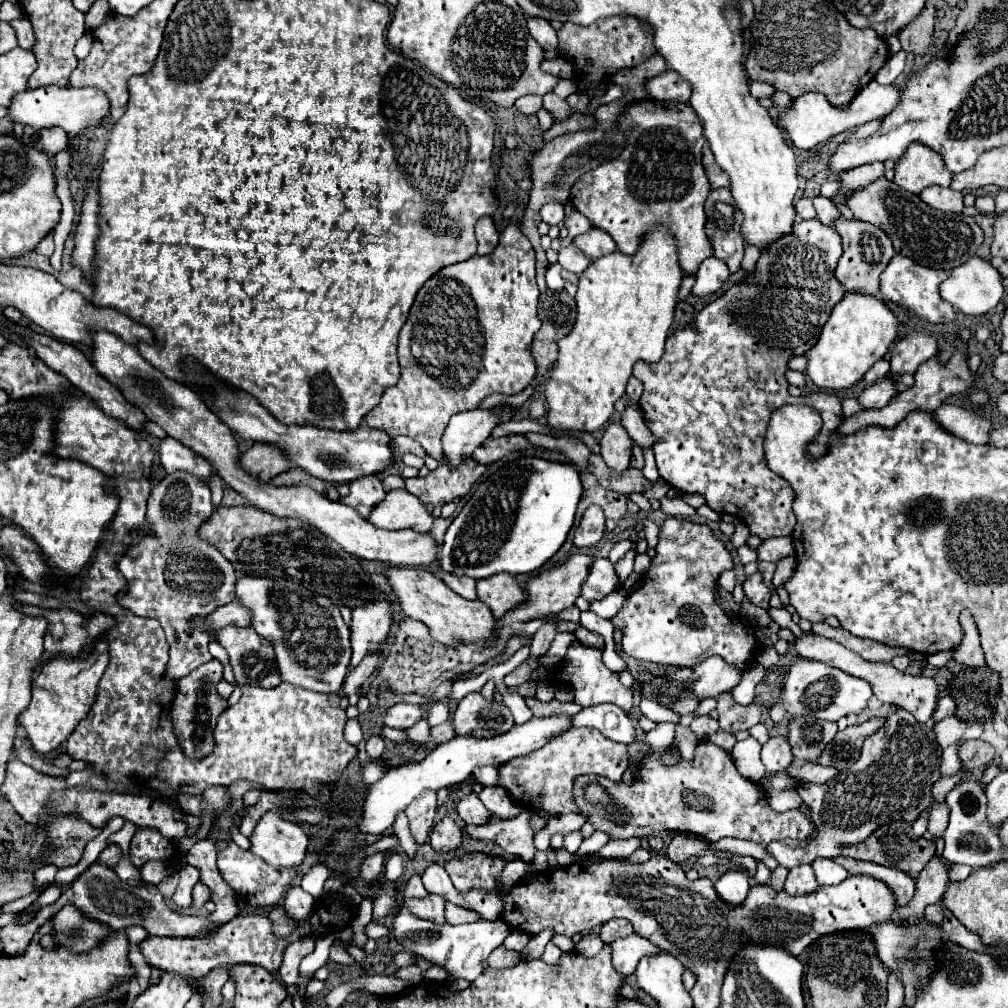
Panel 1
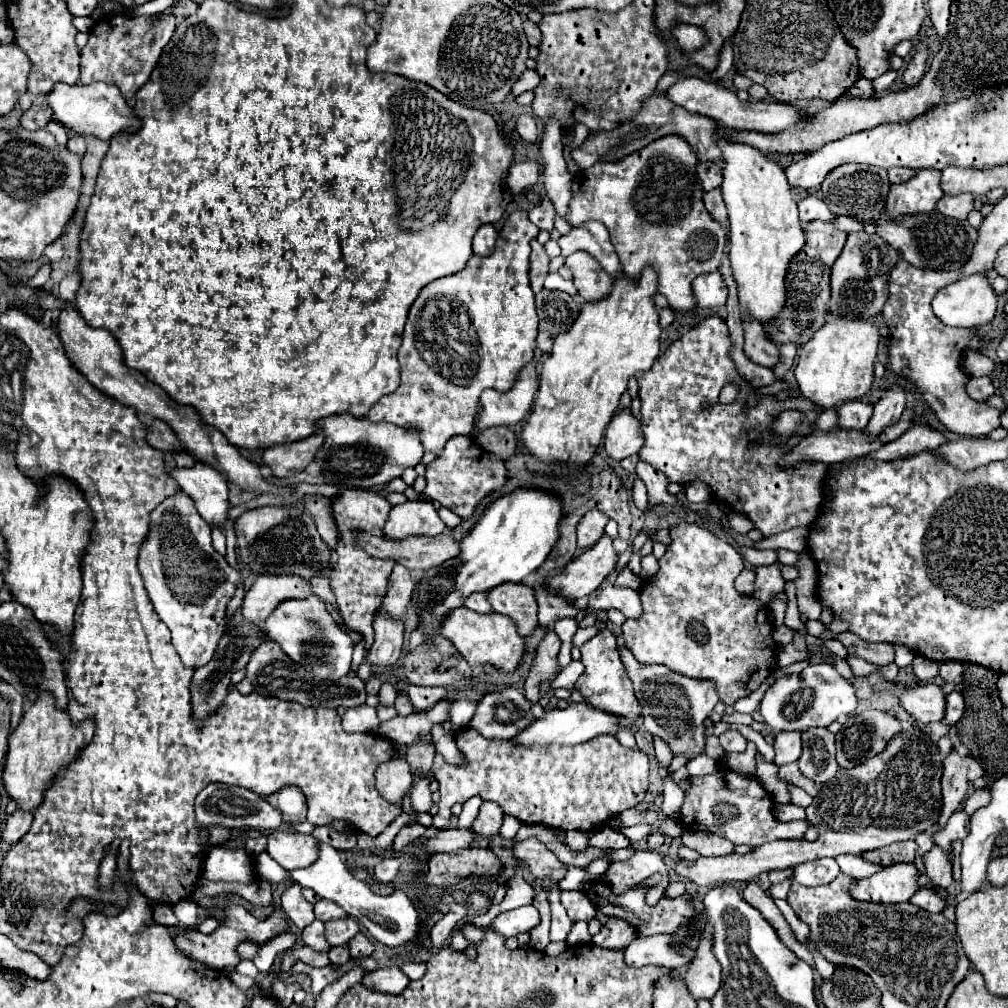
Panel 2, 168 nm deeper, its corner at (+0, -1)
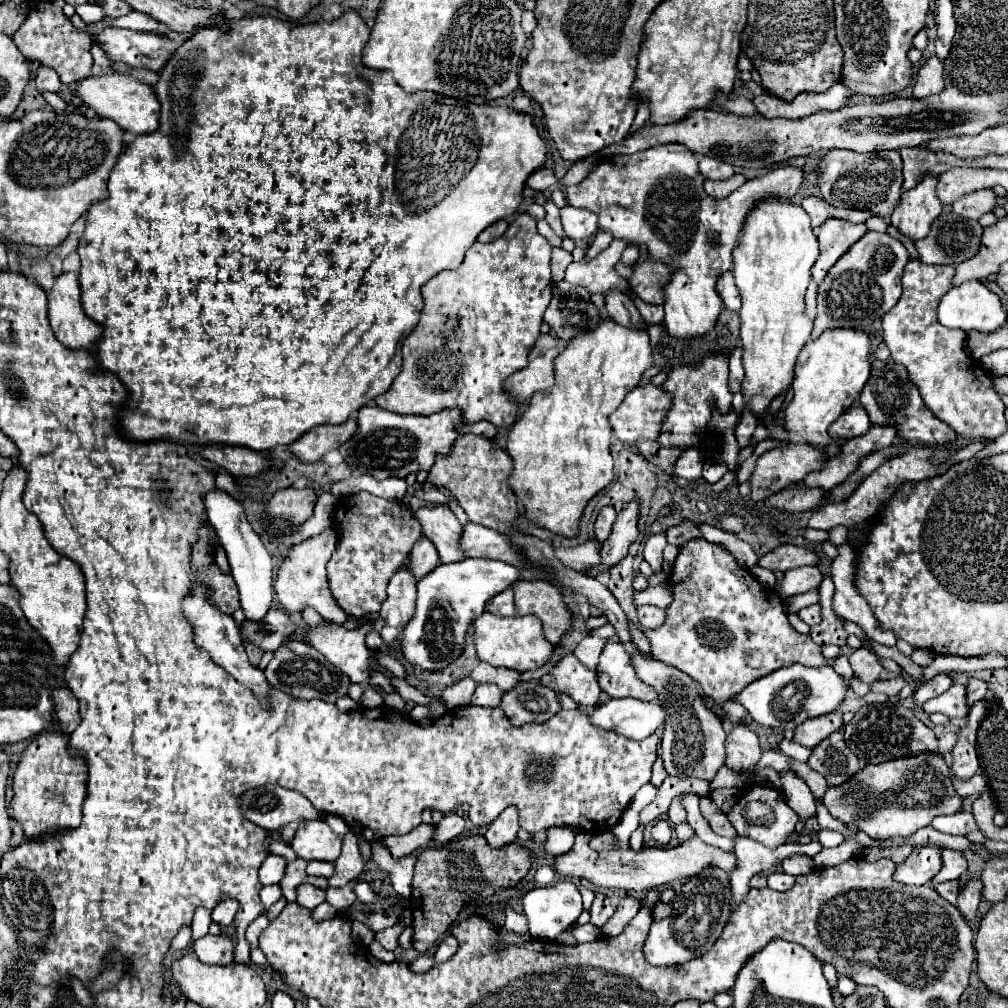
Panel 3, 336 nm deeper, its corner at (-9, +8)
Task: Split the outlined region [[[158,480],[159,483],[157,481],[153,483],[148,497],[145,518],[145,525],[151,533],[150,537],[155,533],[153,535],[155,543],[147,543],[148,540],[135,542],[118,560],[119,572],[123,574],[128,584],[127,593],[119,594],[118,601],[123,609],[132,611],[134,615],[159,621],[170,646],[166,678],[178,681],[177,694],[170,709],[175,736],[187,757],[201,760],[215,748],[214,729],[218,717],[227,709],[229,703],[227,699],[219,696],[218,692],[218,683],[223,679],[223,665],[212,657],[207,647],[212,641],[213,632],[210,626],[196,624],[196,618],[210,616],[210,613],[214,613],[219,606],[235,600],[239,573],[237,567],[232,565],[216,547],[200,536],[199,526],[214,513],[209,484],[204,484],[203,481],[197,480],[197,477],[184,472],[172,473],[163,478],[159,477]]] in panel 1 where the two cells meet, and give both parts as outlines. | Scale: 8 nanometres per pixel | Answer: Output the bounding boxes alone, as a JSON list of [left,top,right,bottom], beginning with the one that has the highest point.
[[118,472,239,681],[170,658,227,760]]

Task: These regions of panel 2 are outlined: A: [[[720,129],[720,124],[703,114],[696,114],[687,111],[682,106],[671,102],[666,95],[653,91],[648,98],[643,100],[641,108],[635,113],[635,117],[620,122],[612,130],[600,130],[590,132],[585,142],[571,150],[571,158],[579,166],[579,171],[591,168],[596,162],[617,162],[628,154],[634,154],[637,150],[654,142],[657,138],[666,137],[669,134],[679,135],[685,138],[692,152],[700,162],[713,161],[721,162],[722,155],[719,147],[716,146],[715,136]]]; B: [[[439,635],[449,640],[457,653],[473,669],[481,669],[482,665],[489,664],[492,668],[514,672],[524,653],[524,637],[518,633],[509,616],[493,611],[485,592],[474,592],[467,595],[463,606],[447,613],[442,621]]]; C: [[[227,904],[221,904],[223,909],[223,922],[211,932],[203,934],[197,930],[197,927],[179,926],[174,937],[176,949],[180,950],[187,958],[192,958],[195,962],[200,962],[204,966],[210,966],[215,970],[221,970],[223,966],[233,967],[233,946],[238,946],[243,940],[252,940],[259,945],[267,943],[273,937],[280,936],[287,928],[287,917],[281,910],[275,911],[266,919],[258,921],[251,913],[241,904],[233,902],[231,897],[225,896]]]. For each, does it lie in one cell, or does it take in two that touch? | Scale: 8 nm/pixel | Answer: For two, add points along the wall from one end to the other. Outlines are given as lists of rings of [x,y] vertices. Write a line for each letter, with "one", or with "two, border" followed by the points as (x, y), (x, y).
A: one
B: two, border (464, 604), (475, 612), (486, 613), (492, 611)
C: one

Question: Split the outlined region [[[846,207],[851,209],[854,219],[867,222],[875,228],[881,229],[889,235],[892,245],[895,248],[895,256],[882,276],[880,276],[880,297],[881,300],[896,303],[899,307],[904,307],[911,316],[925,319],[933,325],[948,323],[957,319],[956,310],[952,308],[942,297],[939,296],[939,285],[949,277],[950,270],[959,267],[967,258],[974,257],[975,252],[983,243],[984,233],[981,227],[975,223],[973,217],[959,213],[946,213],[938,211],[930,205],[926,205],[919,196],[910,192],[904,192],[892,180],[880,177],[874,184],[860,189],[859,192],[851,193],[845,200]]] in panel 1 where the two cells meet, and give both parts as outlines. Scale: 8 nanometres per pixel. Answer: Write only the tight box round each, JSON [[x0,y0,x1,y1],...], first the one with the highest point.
[[845,177,984,270],[880,254,957,325]]

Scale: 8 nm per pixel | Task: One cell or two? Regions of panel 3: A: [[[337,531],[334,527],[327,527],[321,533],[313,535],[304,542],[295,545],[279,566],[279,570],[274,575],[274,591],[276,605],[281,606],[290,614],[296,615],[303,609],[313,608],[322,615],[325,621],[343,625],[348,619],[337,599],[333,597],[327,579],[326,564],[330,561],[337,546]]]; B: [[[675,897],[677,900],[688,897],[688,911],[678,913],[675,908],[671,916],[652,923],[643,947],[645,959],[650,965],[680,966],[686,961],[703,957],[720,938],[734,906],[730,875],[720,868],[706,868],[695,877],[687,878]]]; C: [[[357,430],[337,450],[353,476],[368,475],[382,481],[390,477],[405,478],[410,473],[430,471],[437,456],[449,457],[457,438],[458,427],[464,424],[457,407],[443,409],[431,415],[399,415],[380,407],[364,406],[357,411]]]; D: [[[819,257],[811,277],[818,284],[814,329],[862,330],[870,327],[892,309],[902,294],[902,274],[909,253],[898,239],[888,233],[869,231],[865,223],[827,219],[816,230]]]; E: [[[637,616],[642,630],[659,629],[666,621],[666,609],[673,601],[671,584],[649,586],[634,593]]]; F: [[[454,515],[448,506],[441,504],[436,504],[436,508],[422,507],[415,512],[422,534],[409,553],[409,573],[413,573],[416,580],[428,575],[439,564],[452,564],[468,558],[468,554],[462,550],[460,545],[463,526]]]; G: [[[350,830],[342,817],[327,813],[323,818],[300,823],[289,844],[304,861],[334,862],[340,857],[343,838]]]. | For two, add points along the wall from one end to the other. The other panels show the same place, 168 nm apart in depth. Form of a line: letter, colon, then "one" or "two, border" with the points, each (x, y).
A: one
B: one
C: one
D: two, border (868, 230), (828, 270), (818, 284)
E: two, border (637, 606), (646, 603), (665, 609)
F: two, border (422, 534), (435, 547), (439, 563)
G: two, border (323, 816), (325, 822), (342, 838)

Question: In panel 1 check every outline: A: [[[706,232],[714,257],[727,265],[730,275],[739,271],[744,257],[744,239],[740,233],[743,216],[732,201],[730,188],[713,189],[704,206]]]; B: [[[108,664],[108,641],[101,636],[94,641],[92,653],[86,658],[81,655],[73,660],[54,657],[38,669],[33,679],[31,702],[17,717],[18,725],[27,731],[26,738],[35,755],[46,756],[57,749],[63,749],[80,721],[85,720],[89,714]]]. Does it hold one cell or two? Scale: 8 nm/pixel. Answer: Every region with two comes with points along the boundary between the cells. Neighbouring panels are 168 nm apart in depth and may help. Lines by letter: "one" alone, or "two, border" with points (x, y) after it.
A: one
B: one

